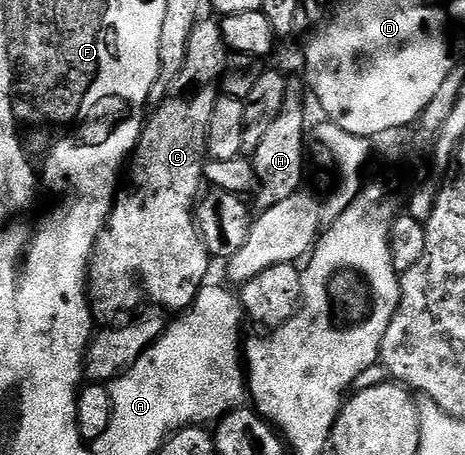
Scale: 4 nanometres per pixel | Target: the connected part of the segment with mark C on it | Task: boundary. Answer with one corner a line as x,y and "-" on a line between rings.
203,17
192,28
192,36
188,36
188,56
184,60
184,68
170,85
170,93
165,100
153,111
154,115
145,119
142,137
128,162
130,175
126,178
126,187
117,191
114,208
94,242
88,271
88,297
95,319
130,314
140,309
145,302
151,302
162,310
185,312
207,281
206,273
210,270
212,255
206,250
202,235
198,232
195,210
204,187
208,120
212,120
212,108
216,108
222,75
226,73
228,61
222,27
213,17
210,18

